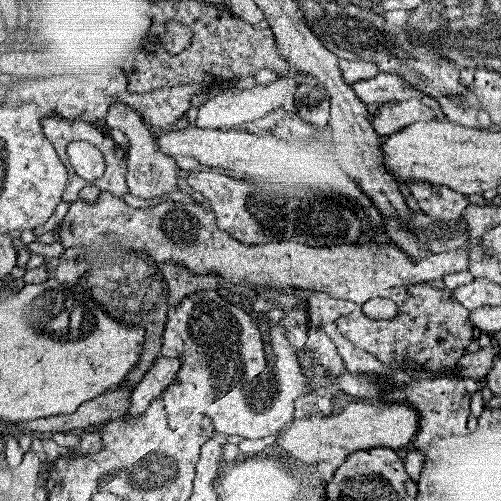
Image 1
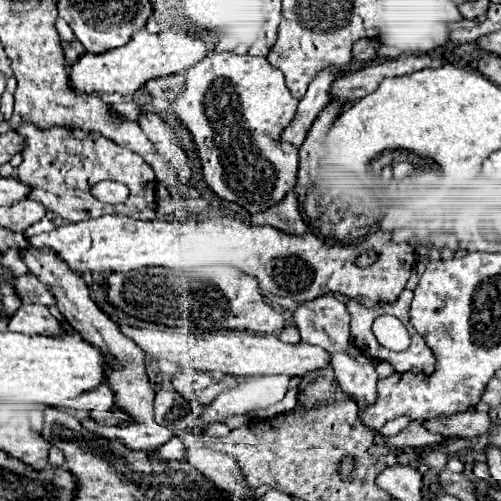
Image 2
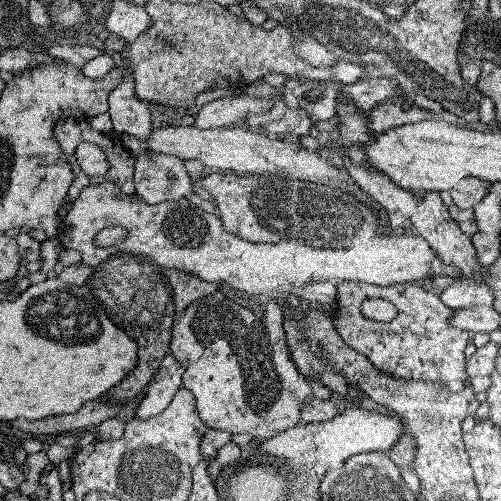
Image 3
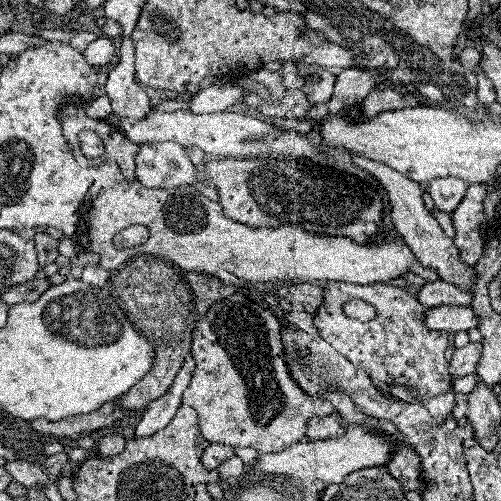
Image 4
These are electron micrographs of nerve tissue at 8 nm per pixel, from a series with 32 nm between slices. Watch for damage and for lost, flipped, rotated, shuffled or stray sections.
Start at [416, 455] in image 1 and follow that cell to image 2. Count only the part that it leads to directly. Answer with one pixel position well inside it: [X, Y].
[65, 33]

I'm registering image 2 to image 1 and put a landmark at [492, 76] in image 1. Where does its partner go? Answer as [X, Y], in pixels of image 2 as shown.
[30, 458]

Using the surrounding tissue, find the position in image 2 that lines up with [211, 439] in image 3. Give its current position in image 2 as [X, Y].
[265, 47]

